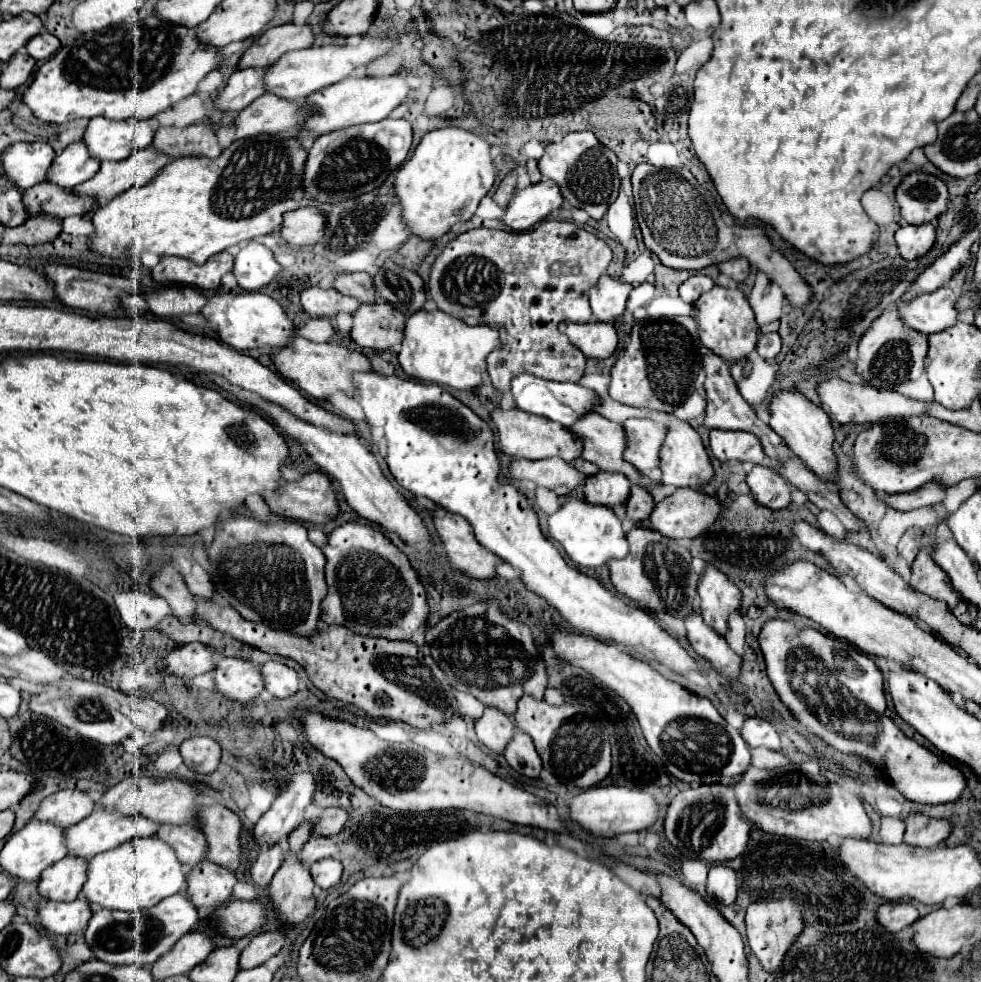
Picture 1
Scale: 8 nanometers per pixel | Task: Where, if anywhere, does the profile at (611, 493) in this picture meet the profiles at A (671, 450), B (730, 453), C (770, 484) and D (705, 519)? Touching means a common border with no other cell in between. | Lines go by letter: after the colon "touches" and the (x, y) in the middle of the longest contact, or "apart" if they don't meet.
A: apart
B: apart
C: apart
D: apart

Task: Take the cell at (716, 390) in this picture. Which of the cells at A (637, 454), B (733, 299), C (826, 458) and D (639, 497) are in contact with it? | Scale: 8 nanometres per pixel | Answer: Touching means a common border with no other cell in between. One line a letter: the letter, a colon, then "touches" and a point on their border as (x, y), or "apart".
A: apart
B: touches (720, 356)
C: touches (776, 433)
D: apart

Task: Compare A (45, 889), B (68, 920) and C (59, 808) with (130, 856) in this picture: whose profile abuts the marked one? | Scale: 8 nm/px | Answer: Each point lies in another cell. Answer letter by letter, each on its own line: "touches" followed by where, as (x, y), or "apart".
A: touches (84, 879)
B: touches (86, 900)
C: apart

